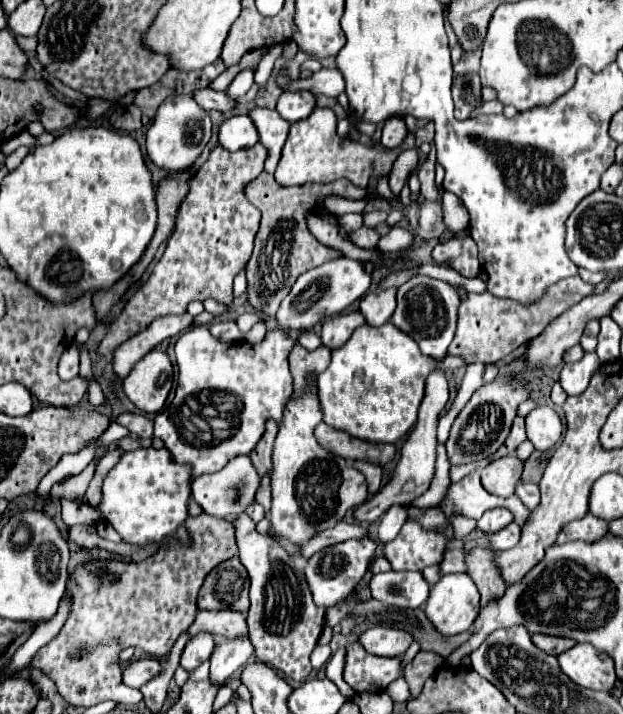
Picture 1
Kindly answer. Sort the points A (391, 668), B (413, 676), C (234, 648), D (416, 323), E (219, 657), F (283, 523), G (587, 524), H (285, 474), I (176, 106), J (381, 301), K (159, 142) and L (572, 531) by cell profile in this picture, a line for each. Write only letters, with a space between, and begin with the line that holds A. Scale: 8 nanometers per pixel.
A
B
C E
D
F H
G L
I K
J

